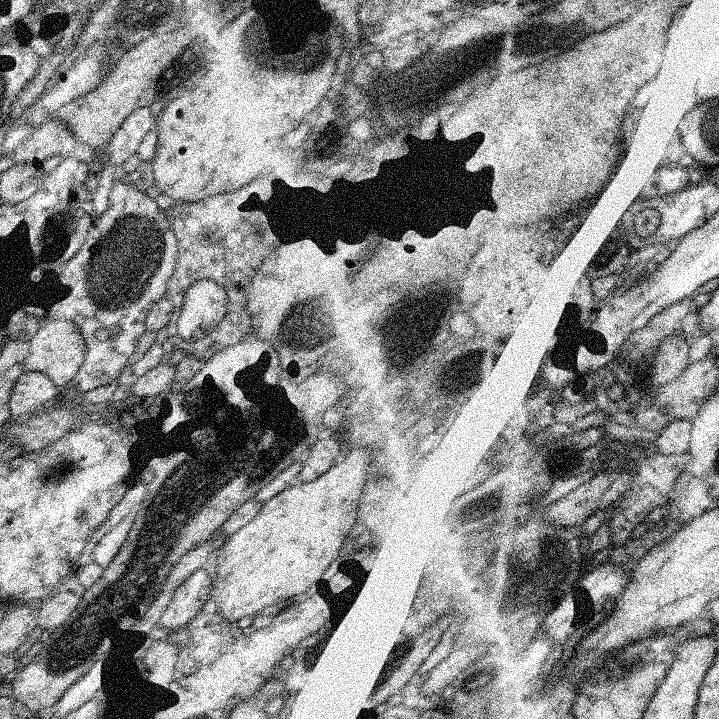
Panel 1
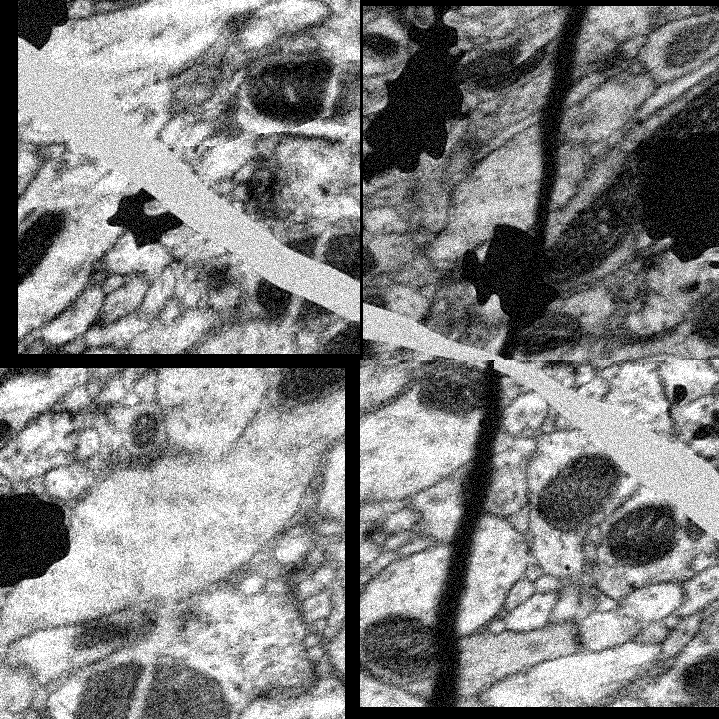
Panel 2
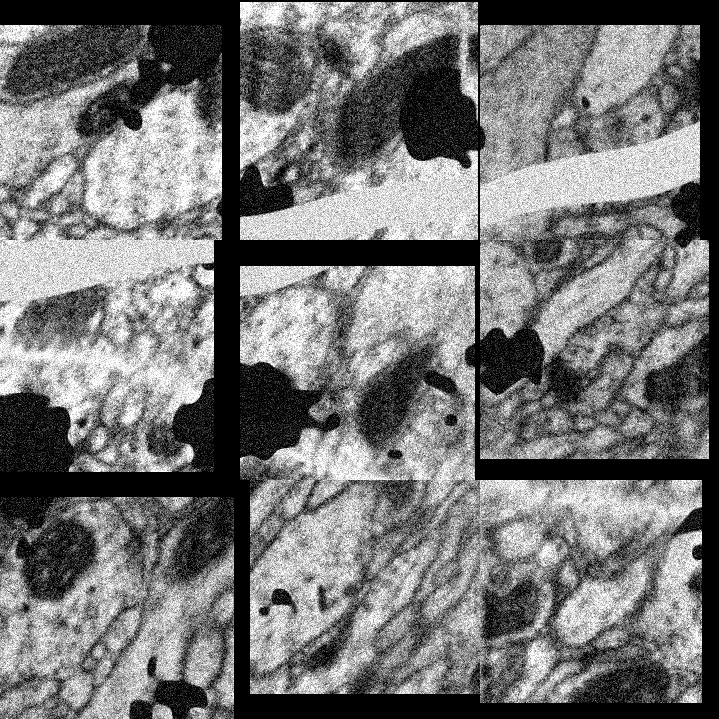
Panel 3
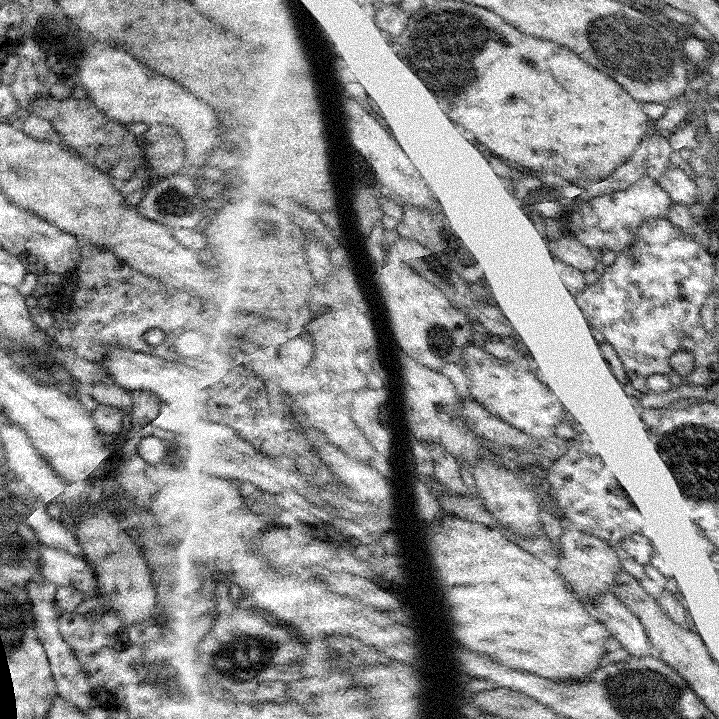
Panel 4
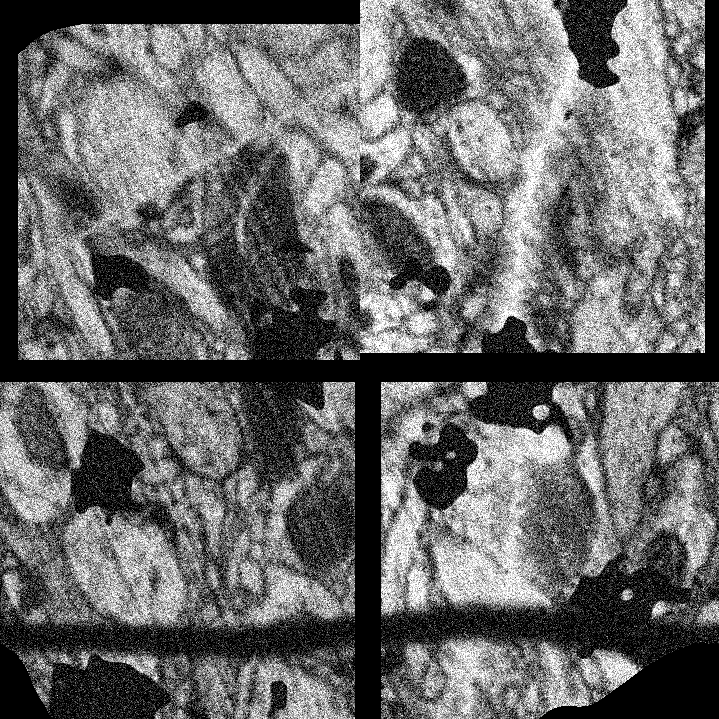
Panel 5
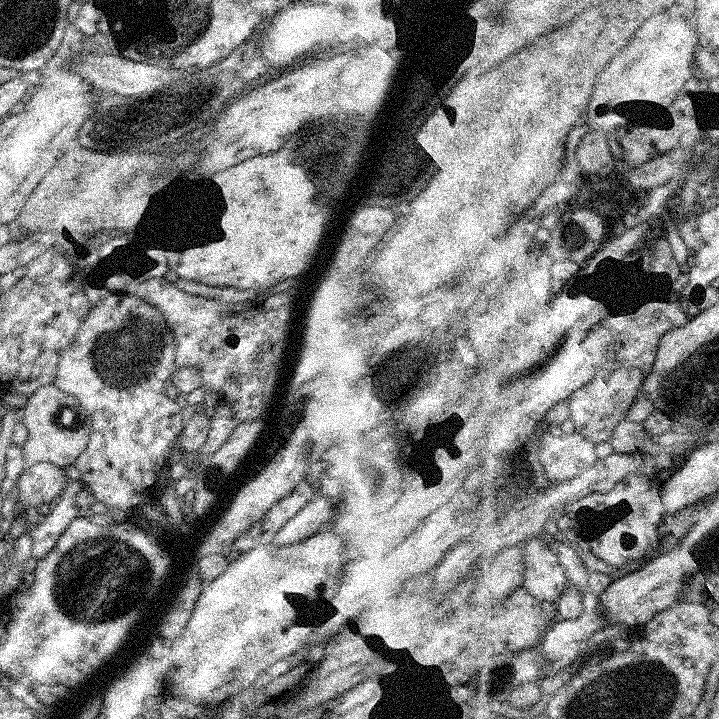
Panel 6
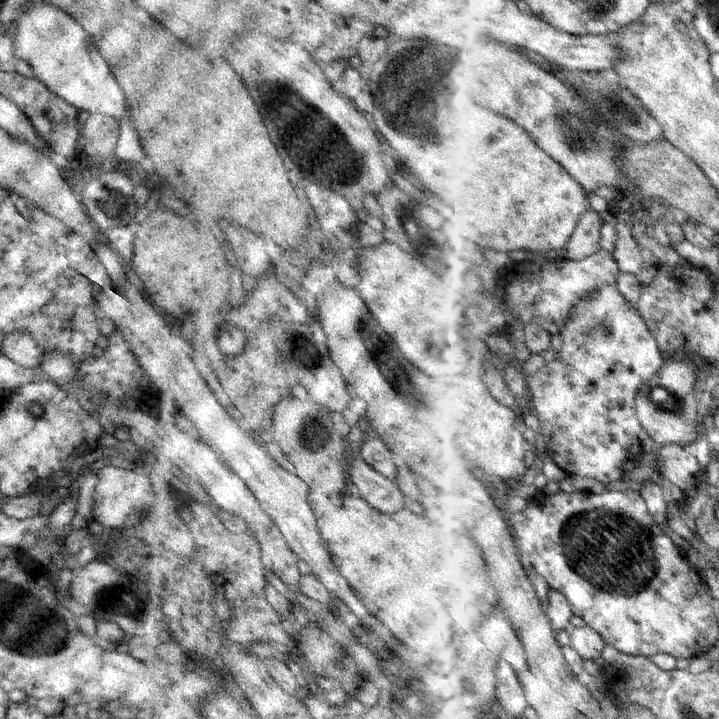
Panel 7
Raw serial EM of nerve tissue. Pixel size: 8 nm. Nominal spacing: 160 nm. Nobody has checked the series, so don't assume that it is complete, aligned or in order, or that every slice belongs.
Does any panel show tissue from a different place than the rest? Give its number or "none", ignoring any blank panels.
5

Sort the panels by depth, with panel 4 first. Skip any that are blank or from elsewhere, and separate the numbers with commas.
4, 7, 6, 3, 1, 2

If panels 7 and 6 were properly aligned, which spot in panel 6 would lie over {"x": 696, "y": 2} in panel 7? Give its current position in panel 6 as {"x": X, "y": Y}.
{"x": 57, "y": 17}

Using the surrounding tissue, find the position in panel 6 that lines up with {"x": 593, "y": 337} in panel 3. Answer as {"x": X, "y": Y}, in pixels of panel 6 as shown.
{"x": 605, "y": 340}

